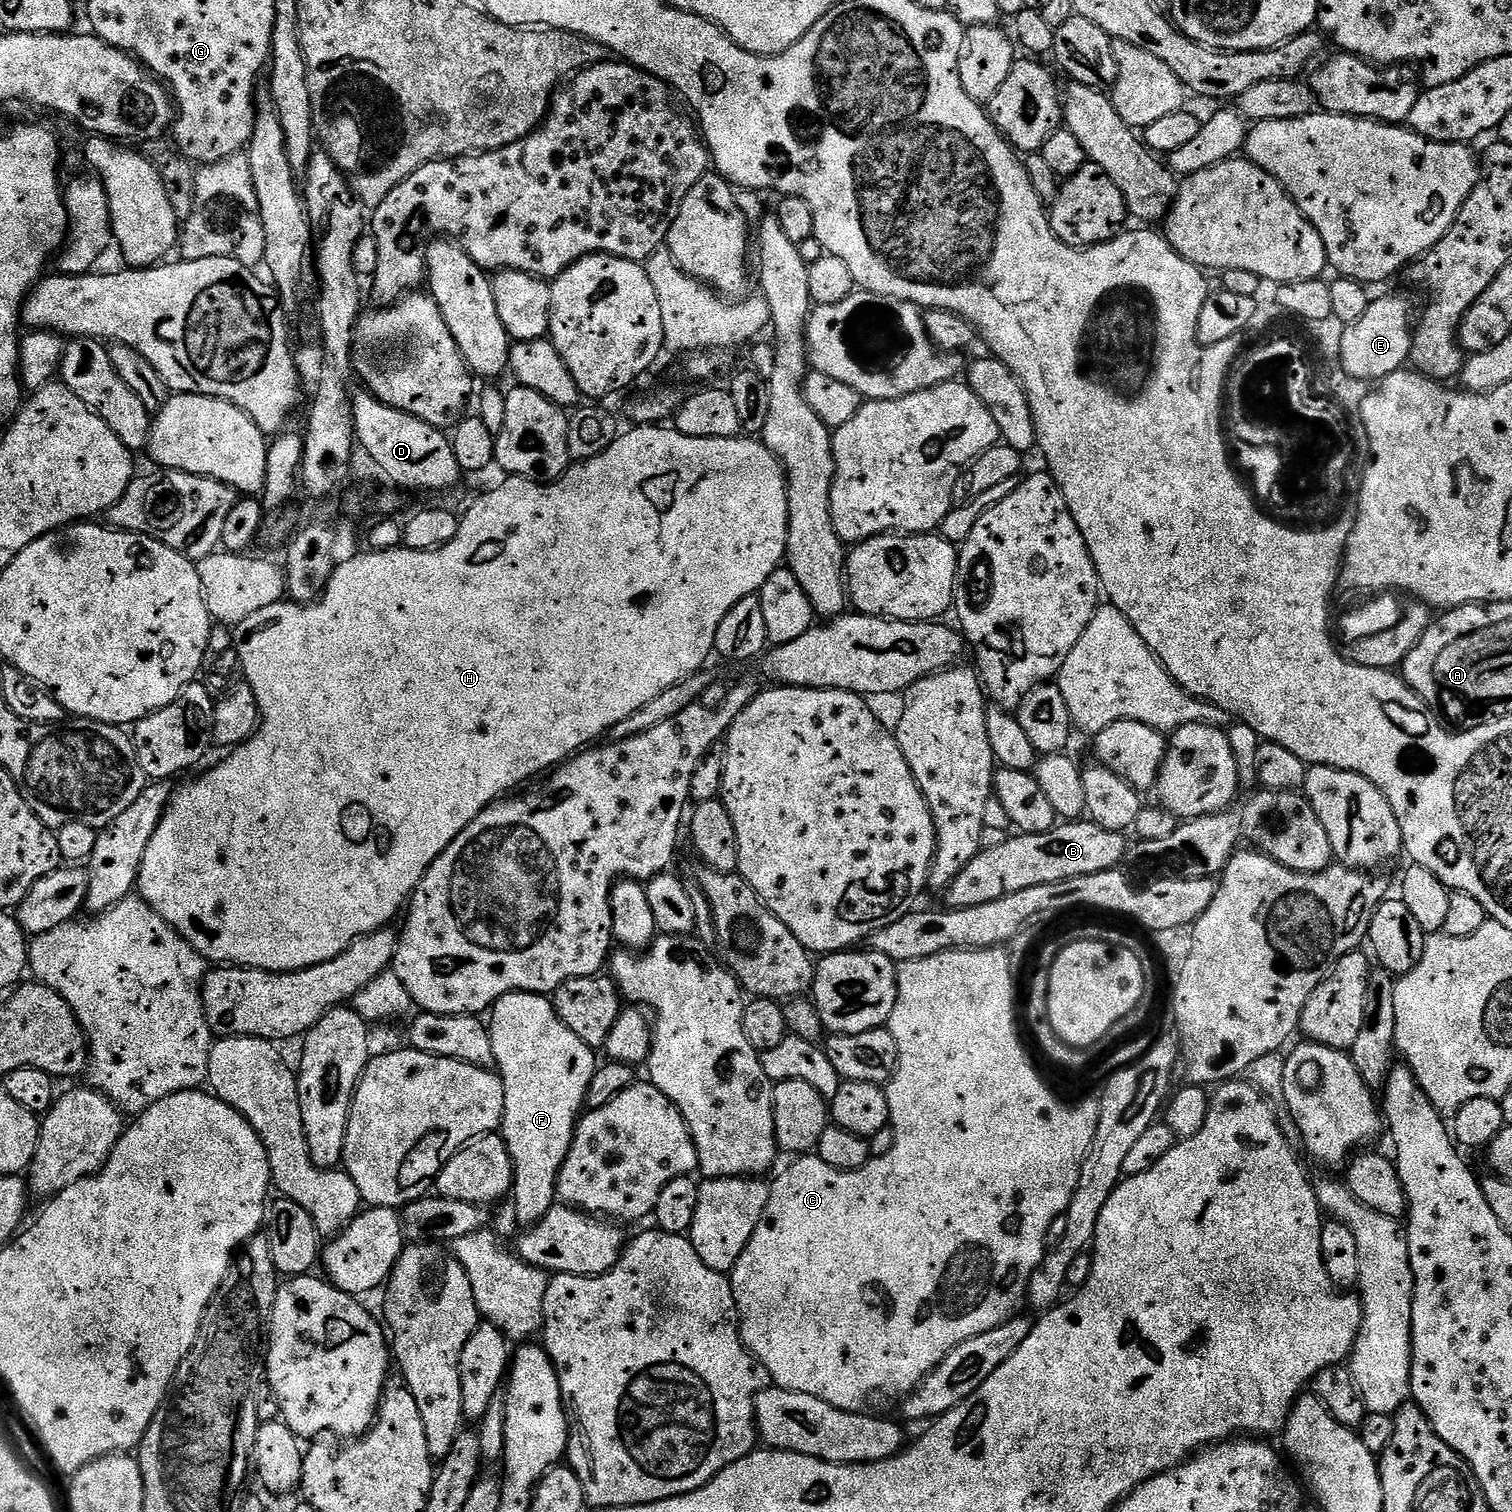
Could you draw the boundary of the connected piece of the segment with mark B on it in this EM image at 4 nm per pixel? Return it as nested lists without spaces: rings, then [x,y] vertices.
[[[1081,818],[1075,822],[1060,822],[1056,827],[1042,834],[1012,834],[1001,844],[989,843],[950,882],[943,893],[943,903],[950,908],[969,908],[994,902],[1006,894],[1018,894],[1018,890],[1030,890],[1030,886],[1057,884],[1070,878],[1086,874],[1110,872],[1117,867],[1119,860],[1125,859],[1129,841],[1125,833],[1106,830],[1102,826]]]

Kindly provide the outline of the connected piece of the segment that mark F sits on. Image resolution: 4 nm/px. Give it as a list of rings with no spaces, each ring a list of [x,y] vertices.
[[[511,992],[506,994],[501,1000],[497,1000],[490,1009],[490,1017],[487,1021],[488,1033],[490,1034],[490,1042],[494,1046],[494,1065],[495,1071],[498,1073],[500,1081],[504,1084],[504,1123],[502,1125],[502,1135],[509,1154],[512,1155],[512,1191],[510,1193],[510,1201],[512,1200],[512,1208],[516,1211],[516,1216],[521,1220],[521,1225],[531,1226],[537,1224],[539,1220],[552,1209],[553,1204],[557,1203],[556,1179],[562,1170],[562,1162],[566,1162],[566,1154],[572,1145],[572,1139],[576,1133],[576,1125],[586,1108],[588,1099],[588,1091],[590,1090],[590,1078],[594,1078],[598,1067],[597,1053],[586,1042],[582,1042],[582,1038],[578,1038],[578,1034],[574,1034],[574,1030],[570,1030],[570,1026],[566,1026],[566,1022],[562,1022],[562,1018],[558,1018],[556,1008],[552,1005],[551,999],[547,995],[539,992]]]

